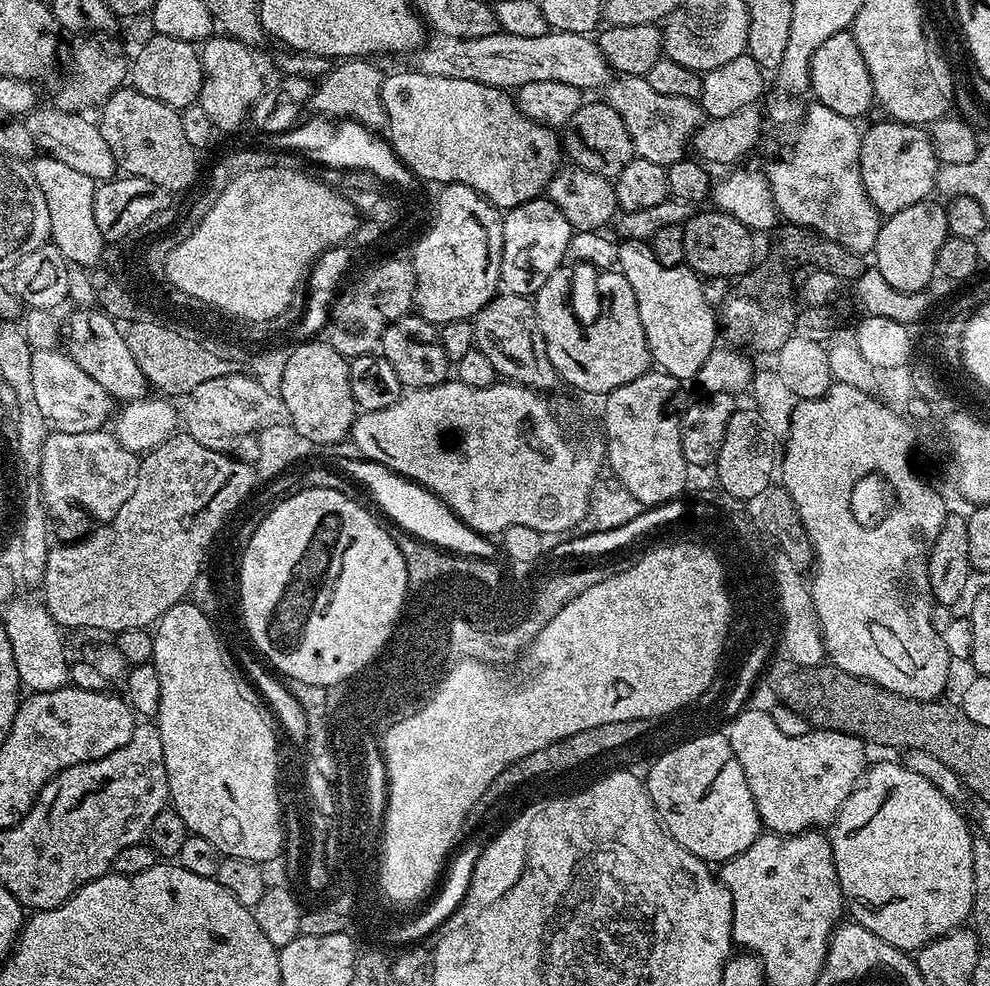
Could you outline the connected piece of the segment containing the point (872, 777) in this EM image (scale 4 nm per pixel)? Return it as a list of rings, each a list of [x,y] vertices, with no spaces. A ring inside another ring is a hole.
[[[903,762],[896,764],[876,764],[867,769],[866,779],[846,798],[842,810],[836,816],[830,828],[830,839],[832,841],[832,853],[834,854],[834,866],[838,874],[840,889],[844,895],[844,902],[847,911],[852,912],[851,919],[857,924],[866,926],[882,942],[890,942],[898,950],[915,954],[921,948],[925,948],[931,940],[936,940],[940,936],[945,936],[947,932],[952,932],[961,927],[971,917],[972,903],[974,902],[974,858],[972,857],[972,837],[973,829],[968,829],[968,824],[964,821],[964,816],[959,812],[957,805],[938,786],[934,786],[922,774],[914,774],[914,770],[907,768]]]

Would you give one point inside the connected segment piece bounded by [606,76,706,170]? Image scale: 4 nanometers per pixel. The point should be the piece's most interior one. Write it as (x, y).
(662, 126)

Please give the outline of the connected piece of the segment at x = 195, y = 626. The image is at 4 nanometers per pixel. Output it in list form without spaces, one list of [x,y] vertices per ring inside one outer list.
[[[186,602],[170,606],[170,610],[166,610],[166,614],[162,614],[162,618],[156,621],[152,632],[152,659],[150,662],[158,670],[158,682],[162,685],[162,698],[158,702],[154,723],[162,738],[162,758],[166,758],[168,799],[171,807],[175,808],[177,814],[182,818],[182,822],[186,822],[189,833],[206,838],[206,842],[214,842],[221,857],[233,856],[257,862],[275,861],[281,830],[277,823],[276,800],[273,791],[273,743],[278,739],[278,723],[272,709],[256,691],[255,685],[241,671],[237,657],[233,655],[221,634],[217,632],[217,625],[214,623],[213,617]]]

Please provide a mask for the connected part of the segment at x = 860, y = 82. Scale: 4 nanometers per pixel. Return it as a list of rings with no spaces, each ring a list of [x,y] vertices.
[[[851,31],[834,34],[834,38],[826,38],[818,50],[814,50],[812,59],[811,95],[822,106],[830,106],[834,114],[842,114],[849,118],[861,118],[874,108],[872,79],[870,70],[866,70],[866,62],[862,58],[862,50],[858,50],[858,42]]]

